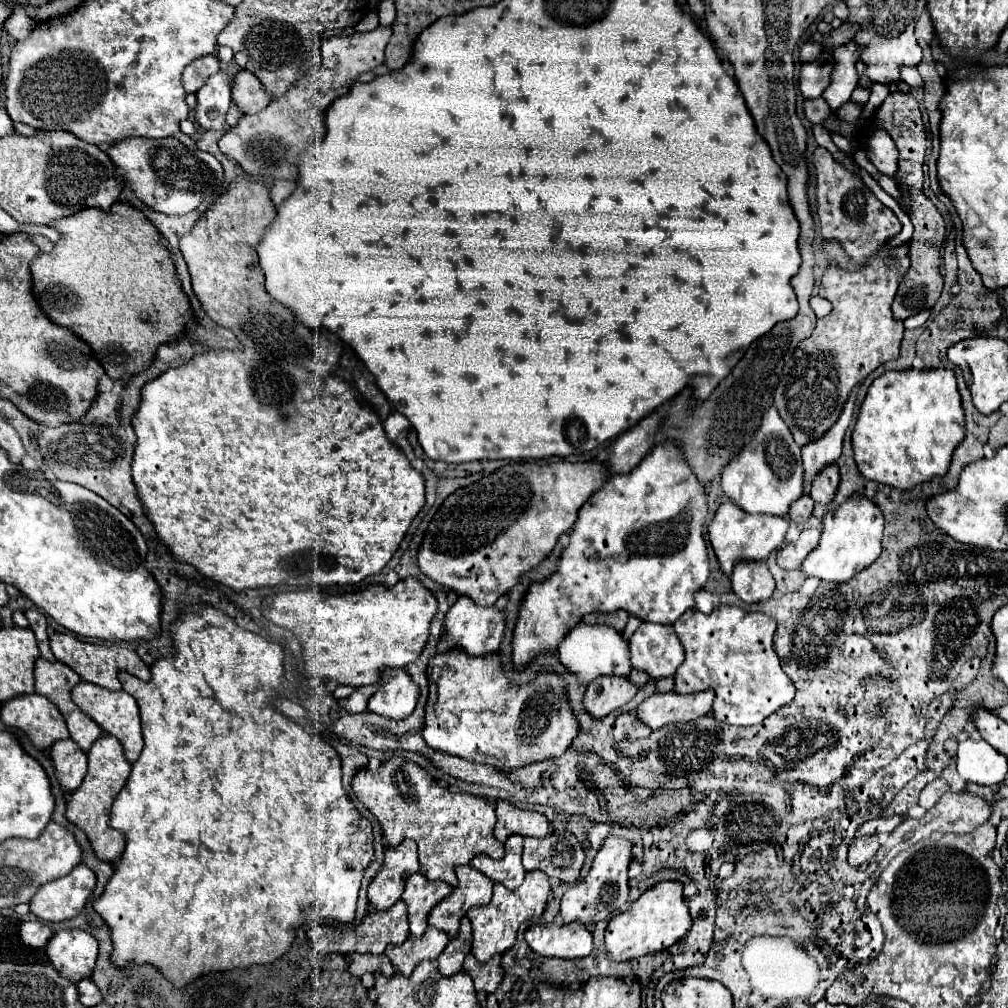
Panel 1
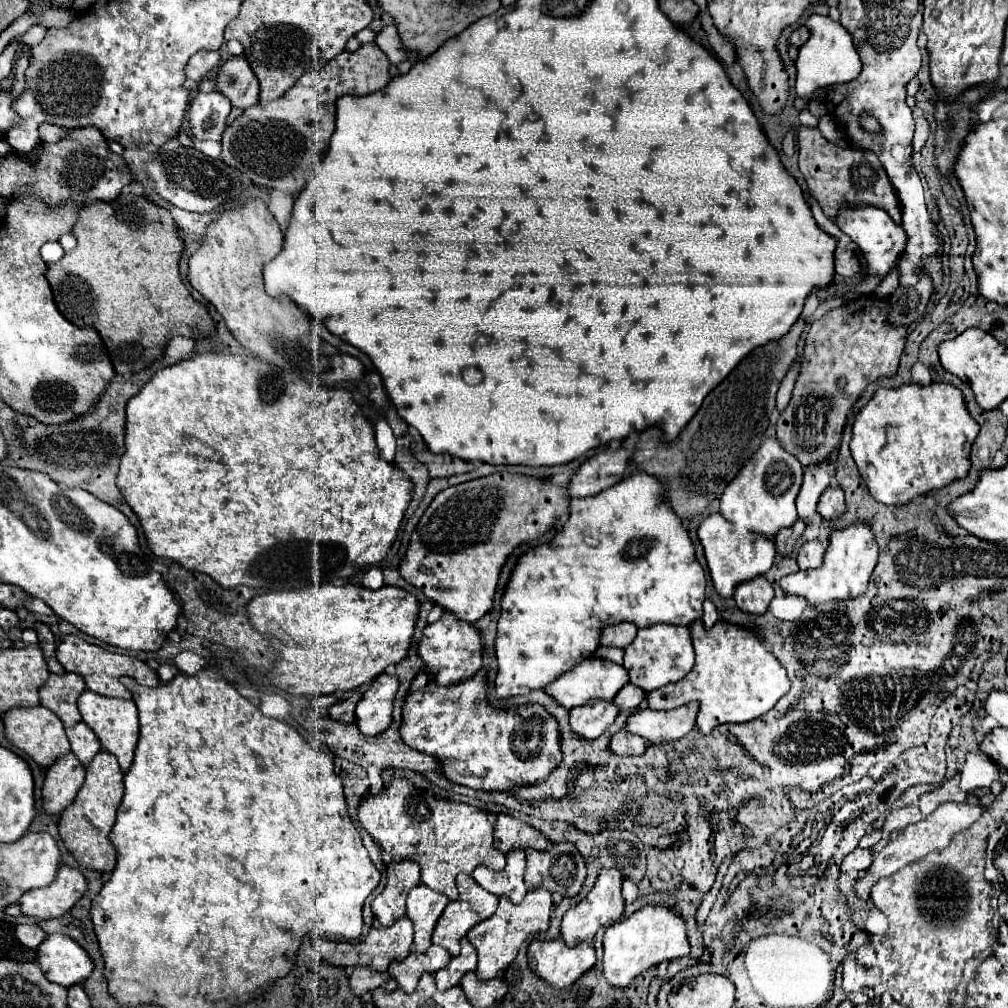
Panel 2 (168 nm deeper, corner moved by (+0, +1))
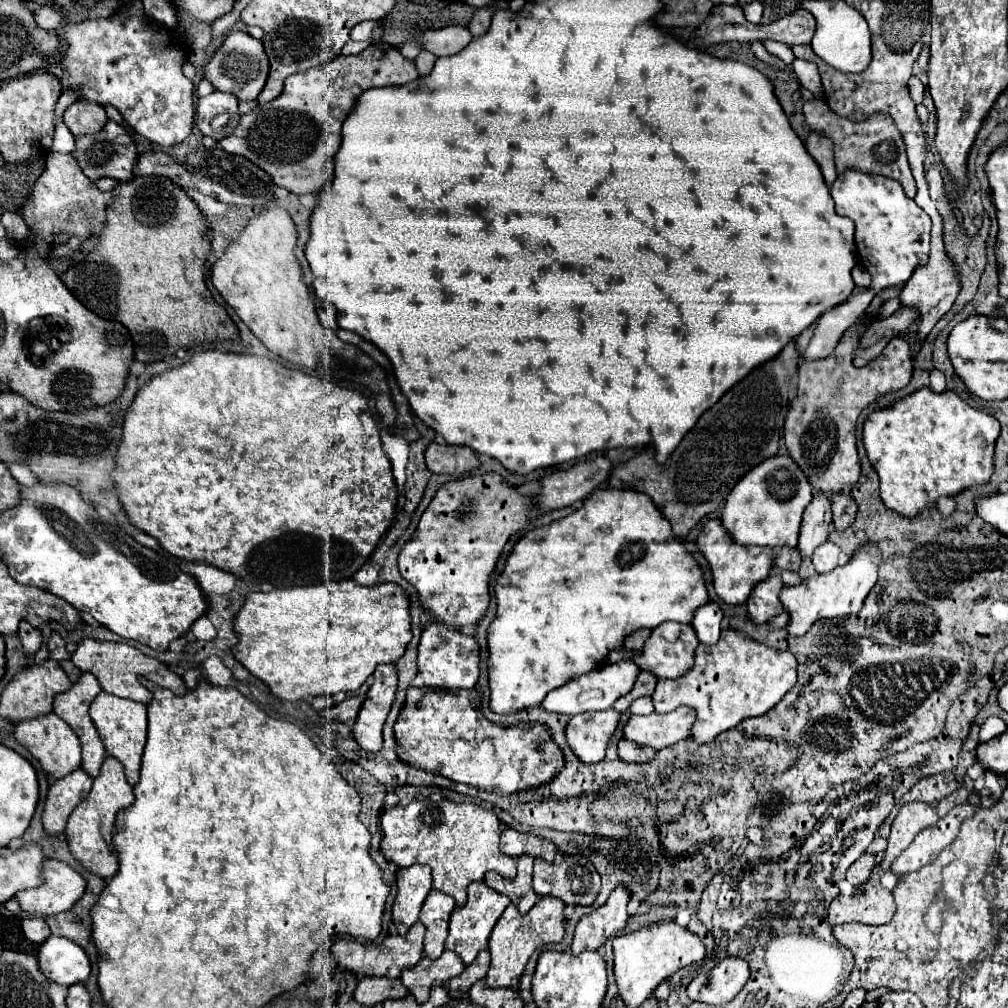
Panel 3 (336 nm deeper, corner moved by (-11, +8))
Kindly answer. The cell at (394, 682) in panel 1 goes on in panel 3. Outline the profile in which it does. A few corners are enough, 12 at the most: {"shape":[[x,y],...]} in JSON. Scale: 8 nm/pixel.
{"shape":[[394,664],[374,672],[354,724],[354,738],[366,750],[382,748],[382,726],[394,702]]}

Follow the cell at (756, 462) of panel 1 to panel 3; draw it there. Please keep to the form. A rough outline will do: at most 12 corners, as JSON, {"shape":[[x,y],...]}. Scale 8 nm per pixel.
{"shape":[[766,458],[726,498],[738,544],[796,548],[808,478]]}

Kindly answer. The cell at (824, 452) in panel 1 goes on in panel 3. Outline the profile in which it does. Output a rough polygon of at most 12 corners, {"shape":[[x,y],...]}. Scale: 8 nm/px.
{"shape":[[814,494],[804,510],[798,548],[812,556],[826,542],[830,498]]}

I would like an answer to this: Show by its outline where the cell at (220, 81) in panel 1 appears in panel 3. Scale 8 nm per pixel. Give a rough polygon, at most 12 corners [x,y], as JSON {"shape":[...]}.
{"shape":[[216,90],[198,100],[196,126],[222,140],[240,122],[238,98]]}

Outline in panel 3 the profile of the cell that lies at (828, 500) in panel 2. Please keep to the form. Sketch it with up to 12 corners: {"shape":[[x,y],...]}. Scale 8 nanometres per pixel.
{"shape":[[830,494],[834,528],[846,530],[858,514],[850,494]]}

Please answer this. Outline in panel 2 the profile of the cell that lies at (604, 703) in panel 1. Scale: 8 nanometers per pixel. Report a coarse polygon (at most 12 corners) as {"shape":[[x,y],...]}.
{"shape":[[605,701],[569,713],[577,737],[593,741],[619,709]]}

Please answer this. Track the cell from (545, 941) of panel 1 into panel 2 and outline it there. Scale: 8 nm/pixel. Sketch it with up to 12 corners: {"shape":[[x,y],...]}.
{"shape":[[533,941],[529,969],[547,985],[571,989],[597,961],[581,943]]}

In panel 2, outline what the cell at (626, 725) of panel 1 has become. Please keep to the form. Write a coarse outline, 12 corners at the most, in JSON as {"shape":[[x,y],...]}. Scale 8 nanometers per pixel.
{"shape":[[615,733],[609,747],[615,755],[643,755],[641,737]]}

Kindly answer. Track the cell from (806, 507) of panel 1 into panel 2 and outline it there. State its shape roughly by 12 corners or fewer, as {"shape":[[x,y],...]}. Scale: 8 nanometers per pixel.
{"shape":[[797,521],[793,529],[775,537],[781,557],[789,557],[803,535],[805,523]]}

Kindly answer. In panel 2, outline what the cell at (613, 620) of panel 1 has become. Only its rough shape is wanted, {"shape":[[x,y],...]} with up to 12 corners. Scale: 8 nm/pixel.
{"shape":[[633,623],[611,625],[601,633],[601,645],[625,649],[633,643]]}

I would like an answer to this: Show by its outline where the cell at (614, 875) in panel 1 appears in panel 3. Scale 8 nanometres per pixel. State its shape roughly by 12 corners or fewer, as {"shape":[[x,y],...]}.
{"shape":[[612,890],[604,906],[578,920],[572,954],[598,950],[624,932],[628,890]]}

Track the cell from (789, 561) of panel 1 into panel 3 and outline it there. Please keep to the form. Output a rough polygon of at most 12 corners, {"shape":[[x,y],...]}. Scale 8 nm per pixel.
{"shape":[[820,544],[812,554],[816,572],[838,566],[840,548]]}

